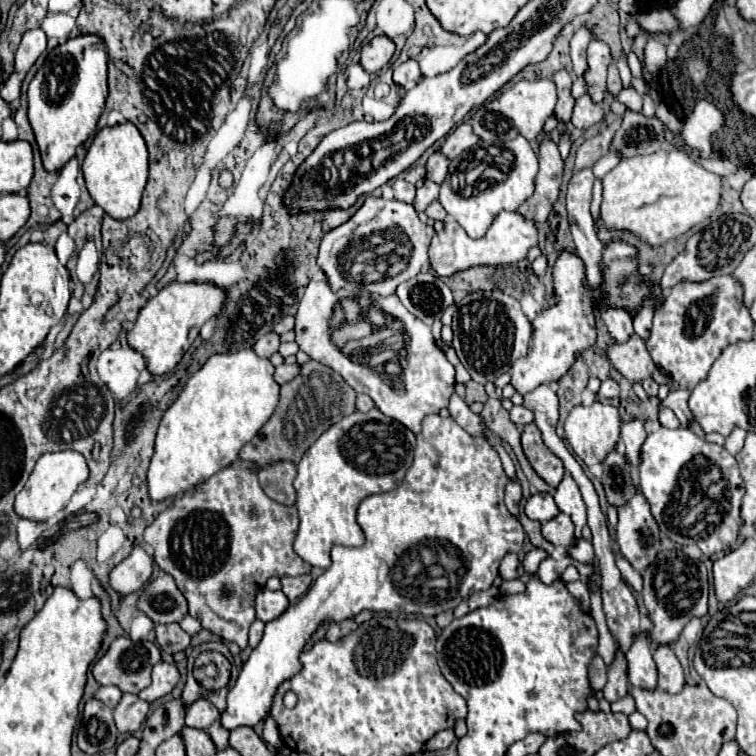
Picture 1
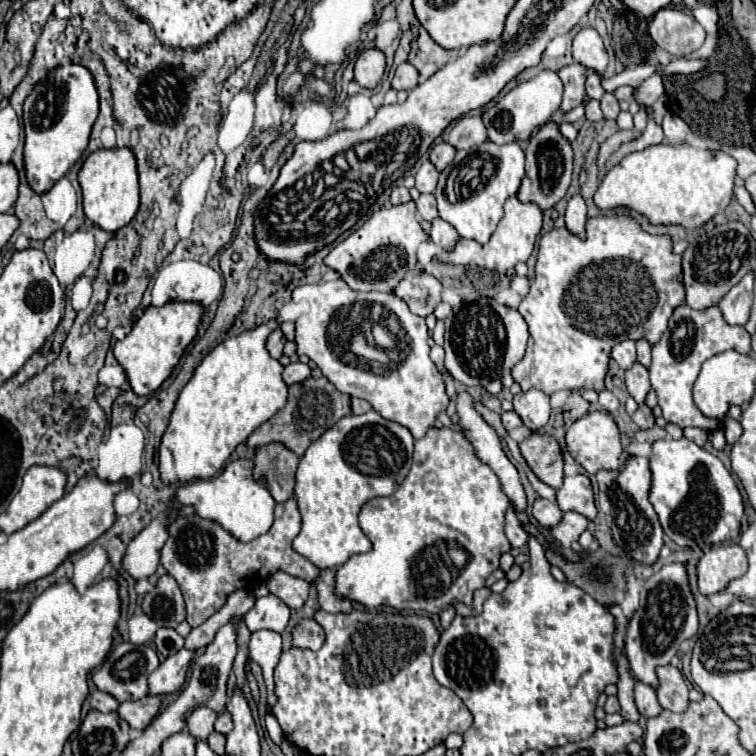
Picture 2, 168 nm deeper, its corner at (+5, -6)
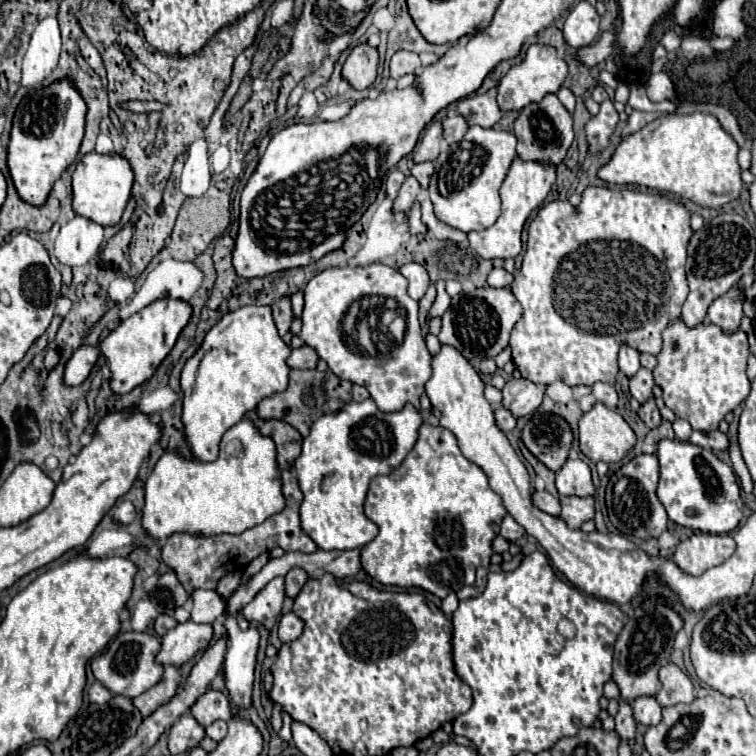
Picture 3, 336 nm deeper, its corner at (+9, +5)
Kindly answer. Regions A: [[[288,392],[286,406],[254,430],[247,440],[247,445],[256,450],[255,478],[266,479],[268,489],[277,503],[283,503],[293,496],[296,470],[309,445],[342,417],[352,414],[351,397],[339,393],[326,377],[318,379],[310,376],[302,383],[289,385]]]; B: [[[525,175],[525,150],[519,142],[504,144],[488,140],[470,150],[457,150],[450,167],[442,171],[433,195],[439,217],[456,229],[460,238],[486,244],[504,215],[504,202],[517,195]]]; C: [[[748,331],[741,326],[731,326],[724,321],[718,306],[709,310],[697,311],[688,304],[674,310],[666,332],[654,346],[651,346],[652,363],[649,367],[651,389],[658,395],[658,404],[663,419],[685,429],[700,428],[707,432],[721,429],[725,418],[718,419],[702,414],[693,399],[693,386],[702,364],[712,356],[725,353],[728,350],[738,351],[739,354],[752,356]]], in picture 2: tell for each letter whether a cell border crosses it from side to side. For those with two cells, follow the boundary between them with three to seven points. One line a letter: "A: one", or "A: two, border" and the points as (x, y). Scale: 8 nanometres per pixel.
A: two, border (256, 450), (267, 442), (278, 441), (284, 443), (299, 458)
B: one
C: one

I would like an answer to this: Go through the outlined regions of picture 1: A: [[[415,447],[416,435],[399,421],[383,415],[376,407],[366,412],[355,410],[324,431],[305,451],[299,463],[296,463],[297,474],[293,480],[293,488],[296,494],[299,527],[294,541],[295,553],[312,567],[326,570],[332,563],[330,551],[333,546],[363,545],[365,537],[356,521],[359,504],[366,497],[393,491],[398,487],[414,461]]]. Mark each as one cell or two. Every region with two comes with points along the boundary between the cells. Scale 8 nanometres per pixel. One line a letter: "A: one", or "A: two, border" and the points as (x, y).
A: one

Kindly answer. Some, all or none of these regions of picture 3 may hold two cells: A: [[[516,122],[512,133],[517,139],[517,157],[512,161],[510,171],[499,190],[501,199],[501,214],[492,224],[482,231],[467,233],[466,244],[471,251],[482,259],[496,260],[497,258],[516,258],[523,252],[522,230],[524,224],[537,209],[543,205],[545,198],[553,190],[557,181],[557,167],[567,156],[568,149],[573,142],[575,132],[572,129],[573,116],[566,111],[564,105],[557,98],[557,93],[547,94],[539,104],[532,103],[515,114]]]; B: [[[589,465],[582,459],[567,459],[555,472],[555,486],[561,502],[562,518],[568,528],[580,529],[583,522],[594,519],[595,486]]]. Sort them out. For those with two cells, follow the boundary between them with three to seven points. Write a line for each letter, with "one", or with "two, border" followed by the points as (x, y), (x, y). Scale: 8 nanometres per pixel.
A: two, border (517, 157), (522, 160), (536, 160), (543, 164), (550, 164), (555, 169)
B: two, border (592, 496), (562, 495), (559, 497)

